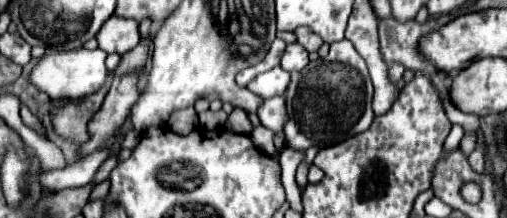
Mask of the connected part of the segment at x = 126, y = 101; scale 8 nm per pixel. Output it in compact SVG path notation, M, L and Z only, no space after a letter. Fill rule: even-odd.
M135 69L123 77L117 77L117 75L113 77L111 89L101 109L89 123L91 141L79 149L81 157L91 153L93 149L99 149L99 145L103 145L103 141L107 139L107 133L111 133L111 129L119 125L119 121L127 119L127 109L131 109L131 105L135 103L135 97L139 97L139 89L137 89L139 75L141 75L141 69Z

